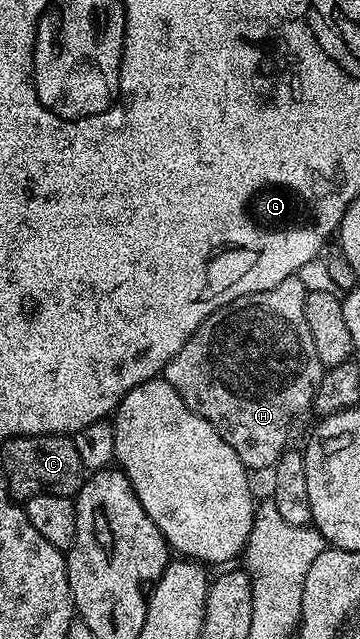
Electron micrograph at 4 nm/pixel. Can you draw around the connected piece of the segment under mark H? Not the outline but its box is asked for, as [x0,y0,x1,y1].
[163,276,323,472]

